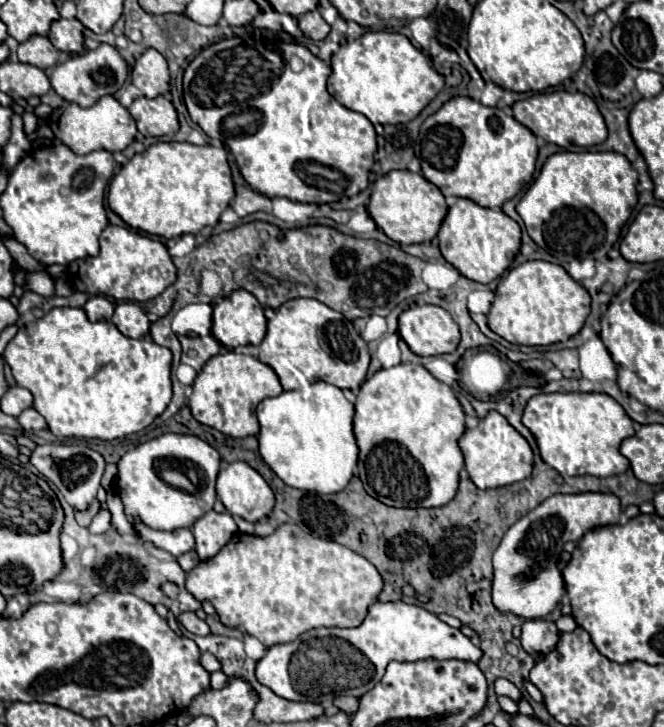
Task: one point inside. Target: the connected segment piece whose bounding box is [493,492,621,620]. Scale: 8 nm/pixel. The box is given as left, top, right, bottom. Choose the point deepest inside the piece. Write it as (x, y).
(527, 583)

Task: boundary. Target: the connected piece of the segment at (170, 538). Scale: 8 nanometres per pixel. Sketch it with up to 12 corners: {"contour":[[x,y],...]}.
{"contour":[[129,516],[143,542],[173,554],[175,558],[195,548],[191,528],[173,532],[141,524]]}

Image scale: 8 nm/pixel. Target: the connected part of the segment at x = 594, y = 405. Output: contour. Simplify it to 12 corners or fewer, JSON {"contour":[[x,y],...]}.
{"contour":[[609,394],[533,396],[523,424],[567,476],[617,476],[633,420]]}

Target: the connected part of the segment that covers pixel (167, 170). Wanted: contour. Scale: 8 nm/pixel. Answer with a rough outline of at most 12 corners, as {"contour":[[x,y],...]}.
{"contour":[[157,142],[107,204],[161,238],[215,226],[233,196],[225,148]]}

